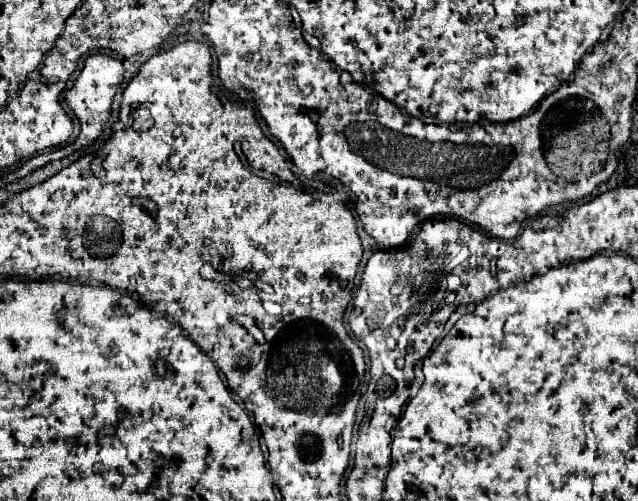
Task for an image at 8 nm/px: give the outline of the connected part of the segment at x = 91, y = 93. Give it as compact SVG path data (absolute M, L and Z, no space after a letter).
M93 54L85 60L85 68L77 76L73 88L67 90L65 94L65 102L69 104L69 108L75 112L75 116L81 122L81 134L77 138L77 144L79 144L77 148L97 142L97 138L103 134L103 124L107 122L111 114L111 102L121 82L123 82L123 64L119 60L107 54Z

